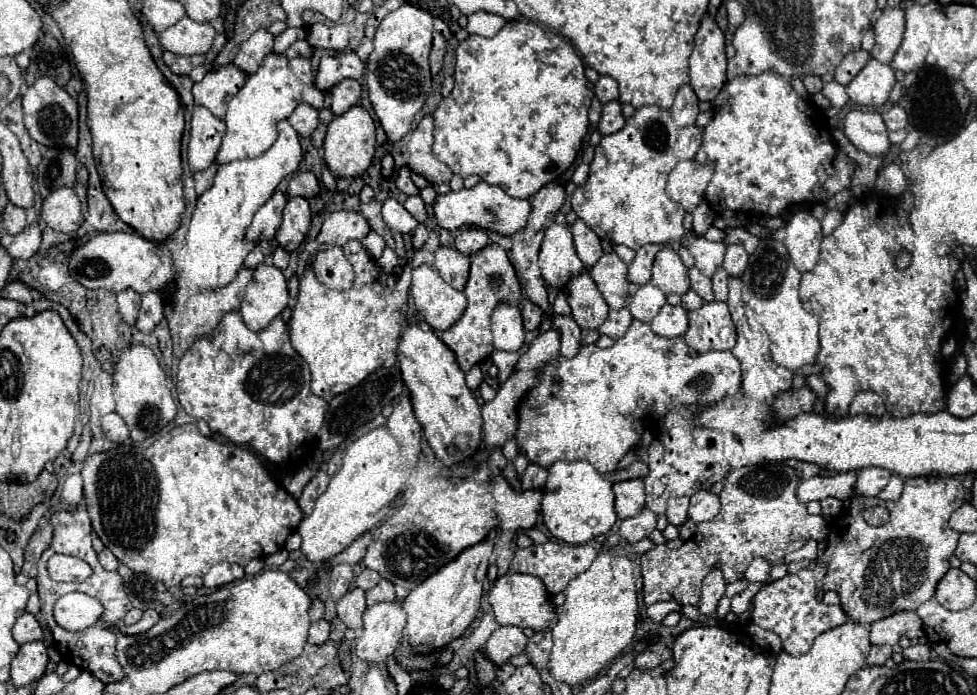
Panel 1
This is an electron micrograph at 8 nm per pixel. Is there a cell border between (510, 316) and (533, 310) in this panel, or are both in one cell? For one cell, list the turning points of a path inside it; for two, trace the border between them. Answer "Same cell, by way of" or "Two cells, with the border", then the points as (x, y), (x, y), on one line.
Two cells, with the border (521, 306), (523, 326), (525, 327), (525, 330), (528, 333)

